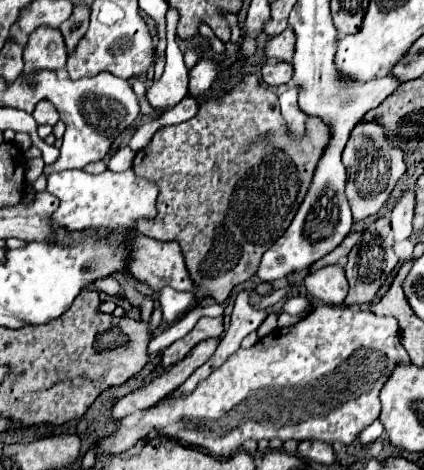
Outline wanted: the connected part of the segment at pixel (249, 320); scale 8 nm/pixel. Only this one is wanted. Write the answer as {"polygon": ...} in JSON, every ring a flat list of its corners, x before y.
{"polygon":[[242,290,236,296,236,304,234,304,234,312,232,312,232,322,228,326,228,330,222,336,222,342,218,346,218,350,214,352,214,356,200,366,182,386,178,386,168,398,180,398,184,394,190,394,204,378,208,378,208,374,212,374,212,370,220,368,222,362,226,362,228,356,232,356,238,348,240,342,244,340,244,336,248,336,250,332,258,330,258,326,264,322,266,314,260,314,258,310,254,310,250,306,250,290]]}

